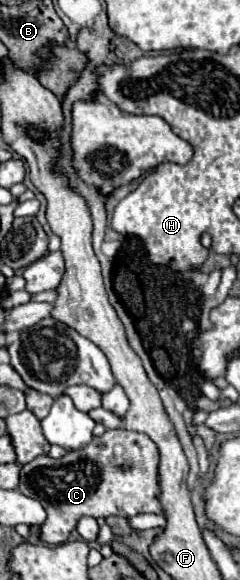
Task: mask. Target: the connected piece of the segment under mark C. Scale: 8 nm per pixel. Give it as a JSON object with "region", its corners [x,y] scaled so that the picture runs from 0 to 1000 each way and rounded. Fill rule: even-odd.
{"region":[[[467,740],[417,753],[392,753],[383,764],[367,764],[333,778],[292,778],[250,791],[175,784],[175,788],[150,788],[142,795],[92,802],[75,847],[100,850],[108,857],[133,857],[175,867],[175,874],[200,884],[200,895],[183,898],[183,905],[167,912],[167,926],[192,936],[242,940],[283,929],[292,916],[308,916],[317,902],[342,891],[417,895],[417,891],[458,891],[458,888],[558,891],[583,884],[683,884],[683,874],[667,874],[658,802],[667,802],[667,778],[650,778],[650,764],[633,764],[633,757],[617,757],[617,750],[533,743],[533,740]]]}

